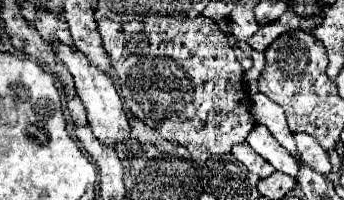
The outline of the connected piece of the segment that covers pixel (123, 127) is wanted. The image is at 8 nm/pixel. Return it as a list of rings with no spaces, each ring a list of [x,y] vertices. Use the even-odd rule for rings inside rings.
[[[54,42],[52,44],[52,50],[56,52],[56,56],[66,64],[66,68],[70,70],[72,78],[74,78],[74,84],[76,84],[76,92],[80,96],[80,100],[84,102],[84,108],[86,108],[86,116],[88,116],[88,124],[94,132],[94,136],[108,144],[108,146],[116,146],[116,144],[124,144],[128,148],[128,152],[140,152],[140,146],[138,142],[132,138],[130,134],[130,126],[128,126],[128,120],[126,120],[126,112],[124,112],[124,106],[122,106],[122,98],[118,96],[114,84],[112,84],[112,78],[98,70],[96,66],[92,66],[92,62],[88,62],[88,58],[76,50],[74,46],[64,46],[60,42]]]

